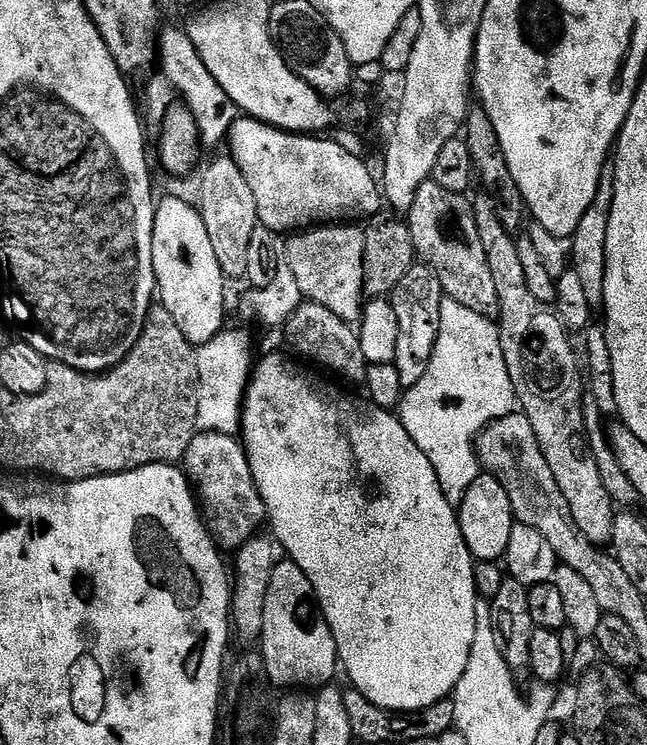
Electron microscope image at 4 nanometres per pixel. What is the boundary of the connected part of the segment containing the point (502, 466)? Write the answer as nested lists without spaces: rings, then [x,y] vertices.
[[[514,412],[489,424],[478,435],[474,447],[483,473],[502,486],[511,502],[545,497],[544,484],[551,483],[549,467],[545,465],[545,460],[538,448],[533,426],[523,413]]]

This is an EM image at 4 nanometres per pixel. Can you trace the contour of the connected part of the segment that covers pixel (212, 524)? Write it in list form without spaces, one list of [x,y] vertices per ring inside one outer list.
[[[206,432],[193,436],[182,461],[182,471],[188,477],[192,491],[202,509],[202,519],[212,533],[212,539],[221,549],[235,550],[261,531],[260,523],[266,520],[264,503],[256,483],[252,481],[252,471],[248,466],[248,454],[244,445],[235,436],[223,436],[217,432]]]

